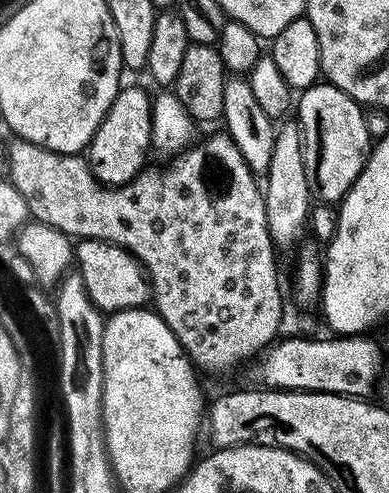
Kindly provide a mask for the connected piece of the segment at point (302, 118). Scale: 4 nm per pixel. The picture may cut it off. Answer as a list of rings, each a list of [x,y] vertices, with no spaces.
[[[328,82],[312,84],[300,96],[301,105],[297,108],[296,119],[302,137],[317,136],[317,169],[312,169],[311,172],[316,195],[318,192],[320,199],[325,202],[340,202],[345,199],[351,186],[365,169],[365,161],[369,159],[371,139],[369,140],[369,128],[365,125],[366,113],[362,105]]]

